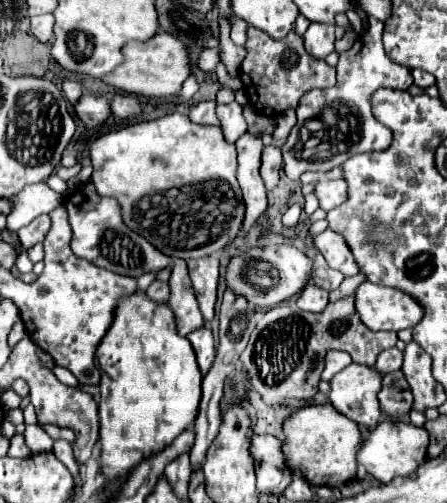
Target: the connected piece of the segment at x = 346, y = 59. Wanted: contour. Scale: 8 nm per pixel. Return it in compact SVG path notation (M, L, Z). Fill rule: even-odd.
M369 18L367 32L361 34L351 50L339 54L337 84L303 96L297 108L297 124L283 146L283 166L291 180L299 180L305 172L329 172L355 154L383 150L391 144L391 132L371 114L371 96L379 88L407 90L413 84L413 76L405 66L393 64L387 58L381 44L381 32L383 22Z

